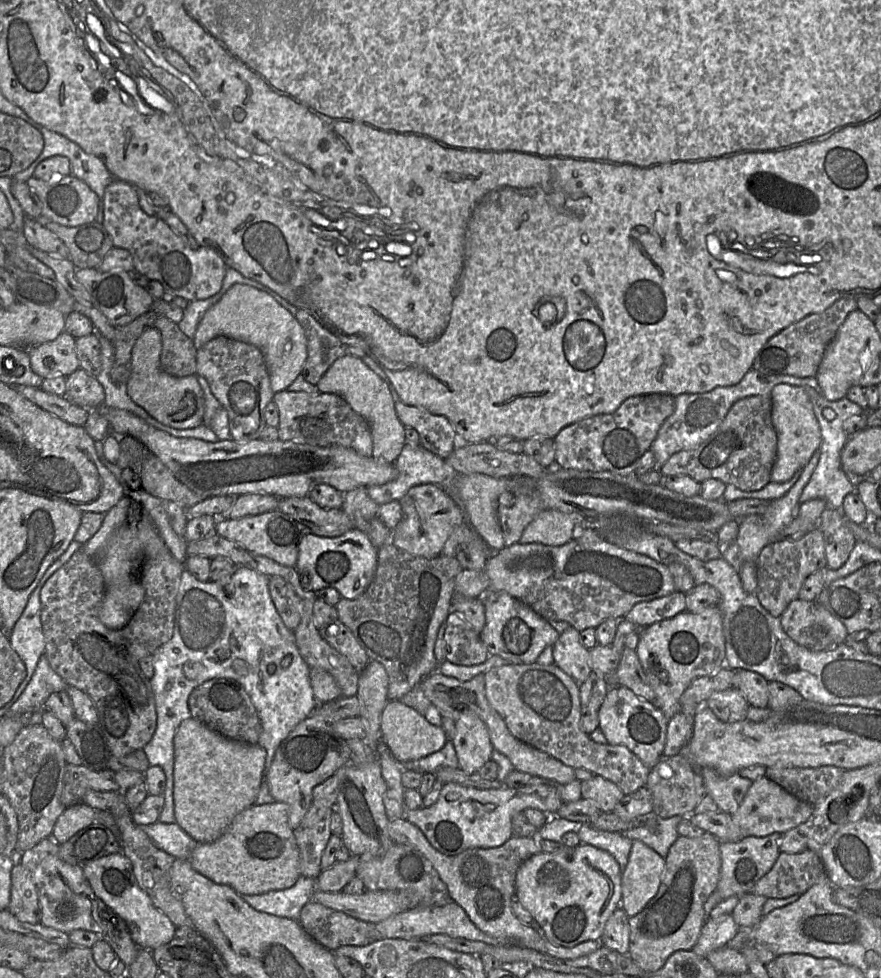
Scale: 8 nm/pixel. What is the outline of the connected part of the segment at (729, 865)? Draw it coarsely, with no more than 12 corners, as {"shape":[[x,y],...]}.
{"shape":[[782,834],[720,842],[721,870],[705,902],[750,893],[775,864]]}

